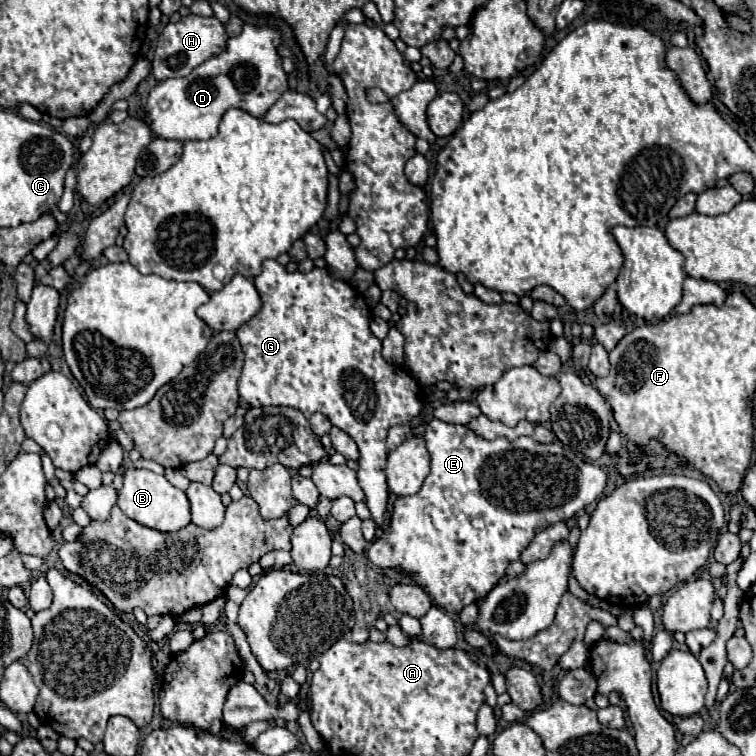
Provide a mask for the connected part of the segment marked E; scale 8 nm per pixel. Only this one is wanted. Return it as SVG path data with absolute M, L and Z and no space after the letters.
M433 418L431 422L425 424L425 444L427 444L427 450L429 450L429 456L431 456L431 472L429 476L425 478L425 484L423 488L413 494L413 496L403 496L403 498L397 498L395 502L395 508L391 512L391 530L387 534L383 534L381 538L377 538L367 556L369 560L379 566L379 568L393 568L393 570L405 570L417 584L423 584L431 598L435 598L435 602L445 608L447 612L461 612L467 604L473 604L477 602L479 598L487 596L487 592L505 576L505 568L509 562L513 560L519 560L519 554L521 554L521 548L525 548L525 544L529 544L529 540L533 540L535 532L541 530L541 528L547 528L549 524L555 524L555 522L563 522L563 520L569 520L571 516L575 516L579 510L583 510L585 506L589 506L593 500L599 498L599 494L603 492L605 488L605 480L607 480L607 474L595 466L595 464L589 464L585 460L581 460L569 446L561 444L561 442L553 442L553 444L541 444L529 436L521 436L513 442L509 442L507 438L499 436L495 440L487 440L479 434L475 434L473 430L469 430L467 426L455 426L455 424L447 424L447 422L441 422L437 418Z

